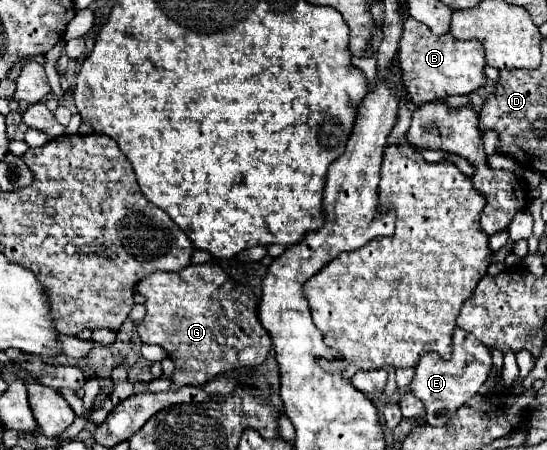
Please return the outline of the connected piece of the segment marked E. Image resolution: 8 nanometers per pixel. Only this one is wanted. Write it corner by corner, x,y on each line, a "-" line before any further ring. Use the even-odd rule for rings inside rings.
455,328
451,360
441,360
433,352
425,354
415,366
415,378
411,380
409,388
411,388
411,394
415,394
427,410
425,420
431,426
445,426
451,420
451,416
457,412
457,408
463,406
469,398
473,398
479,392
481,384
489,378
489,374
491,374
489,348
483,342
479,342
473,334
461,328

